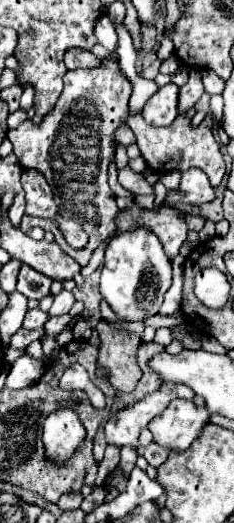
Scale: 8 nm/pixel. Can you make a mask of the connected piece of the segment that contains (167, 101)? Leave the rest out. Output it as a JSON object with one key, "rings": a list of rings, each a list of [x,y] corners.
{"rings":[[[169,83],[165,87],[159,87],[157,93],[145,103],[143,117],[147,123],[151,123],[155,127],[167,127],[179,115],[177,103],[179,103],[179,87],[177,85]]]}

